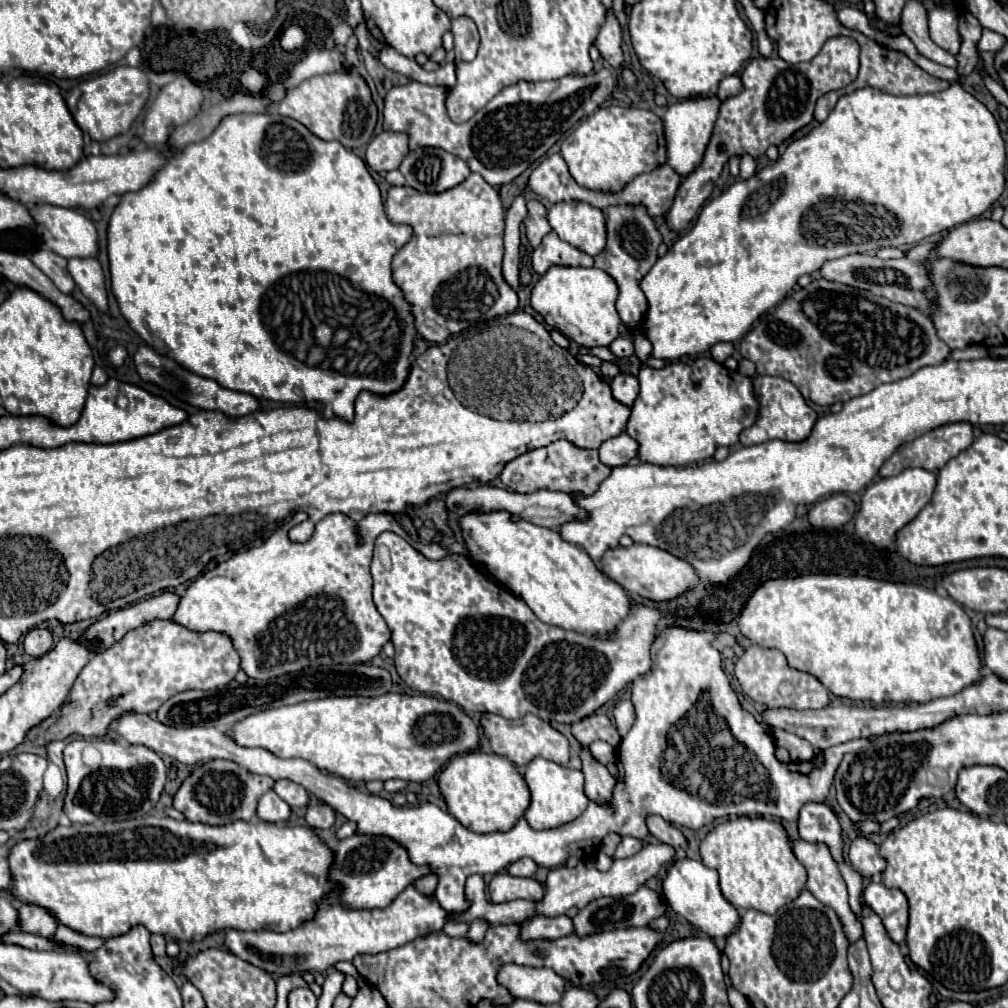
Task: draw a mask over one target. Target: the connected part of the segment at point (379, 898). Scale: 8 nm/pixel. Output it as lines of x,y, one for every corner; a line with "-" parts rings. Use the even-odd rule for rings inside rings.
353,834
351,838
339,840
337,846
333,844
331,852
333,862
329,868
329,880
333,888
323,896
323,904
327,906
339,902
351,910
385,908
405,886
421,878
421,874
431,872
425,866
413,866
405,850
401,850
401,846
397,846
391,838

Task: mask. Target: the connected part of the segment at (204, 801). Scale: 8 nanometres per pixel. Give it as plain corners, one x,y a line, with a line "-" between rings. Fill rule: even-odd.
211,760
199,768
195,768
191,772
191,776
183,780
183,784
179,786
179,790
173,798
173,806
179,812
183,812
189,822
203,822
203,824
211,824
211,826
229,824
235,820
249,822
255,818
257,800
261,798
261,794
271,790
273,784
275,784
273,778
253,774
247,768
239,766
237,762

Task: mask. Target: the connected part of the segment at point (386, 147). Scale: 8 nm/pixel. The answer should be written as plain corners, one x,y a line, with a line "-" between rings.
381,132
367,146
365,160
367,166
375,172
389,172
399,168
401,160
409,152
409,134
407,132

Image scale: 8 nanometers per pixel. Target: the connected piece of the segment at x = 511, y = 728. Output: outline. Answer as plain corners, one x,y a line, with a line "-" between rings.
485,714
479,720
479,724
483,728
483,734
491,742
493,752
509,758
517,766
527,766
537,756
547,758
547,760
561,764
561,766
567,766
567,762
569,762
569,740
561,732
557,732
549,722
541,720
535,714
525,714
519,720
507,720
497,714

